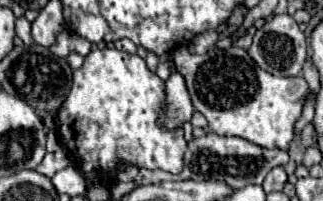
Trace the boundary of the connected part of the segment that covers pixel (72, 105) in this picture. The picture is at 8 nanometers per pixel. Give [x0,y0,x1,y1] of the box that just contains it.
[59,48,187,184]

